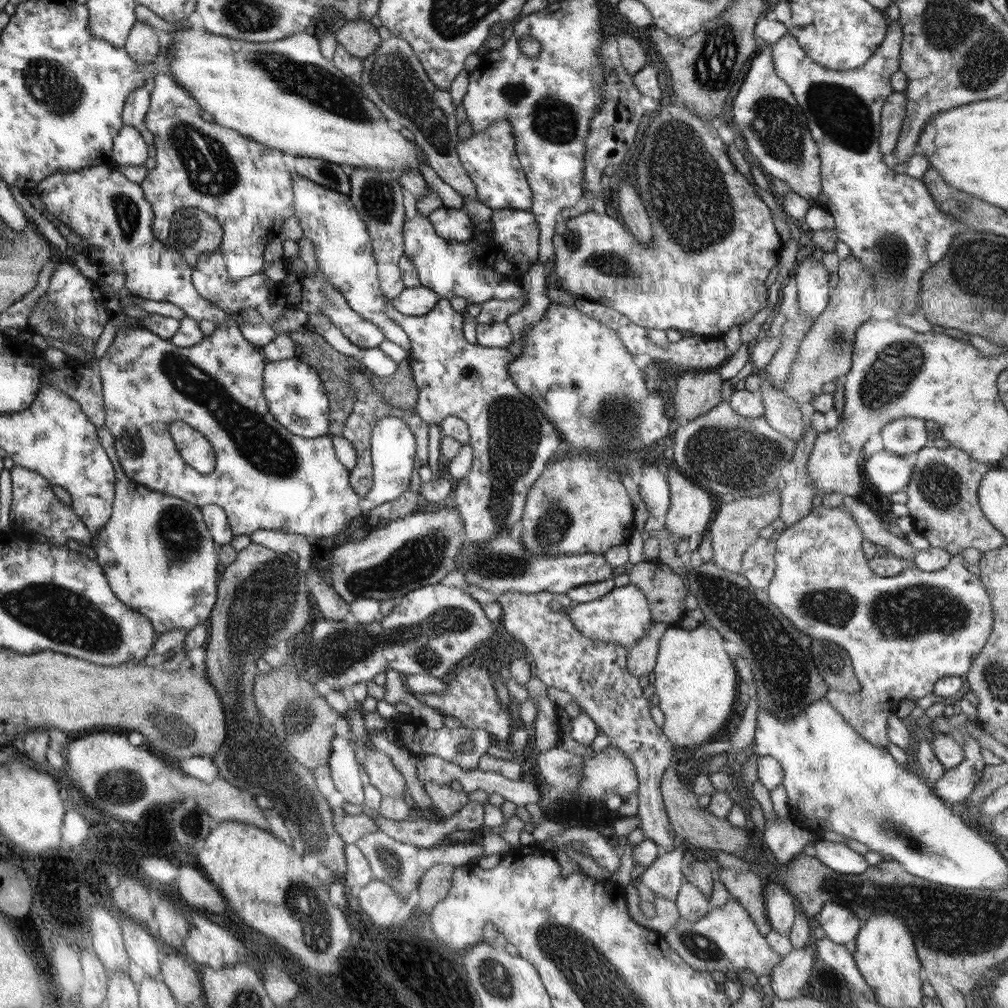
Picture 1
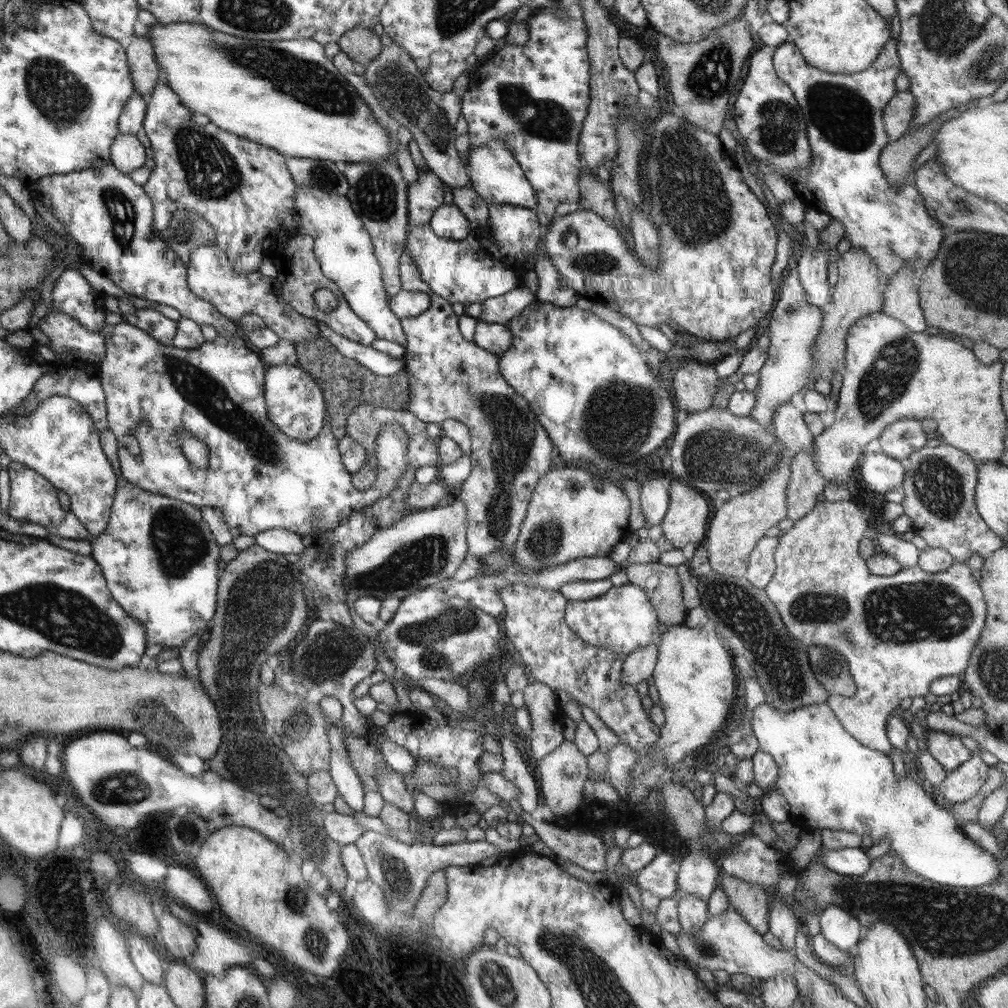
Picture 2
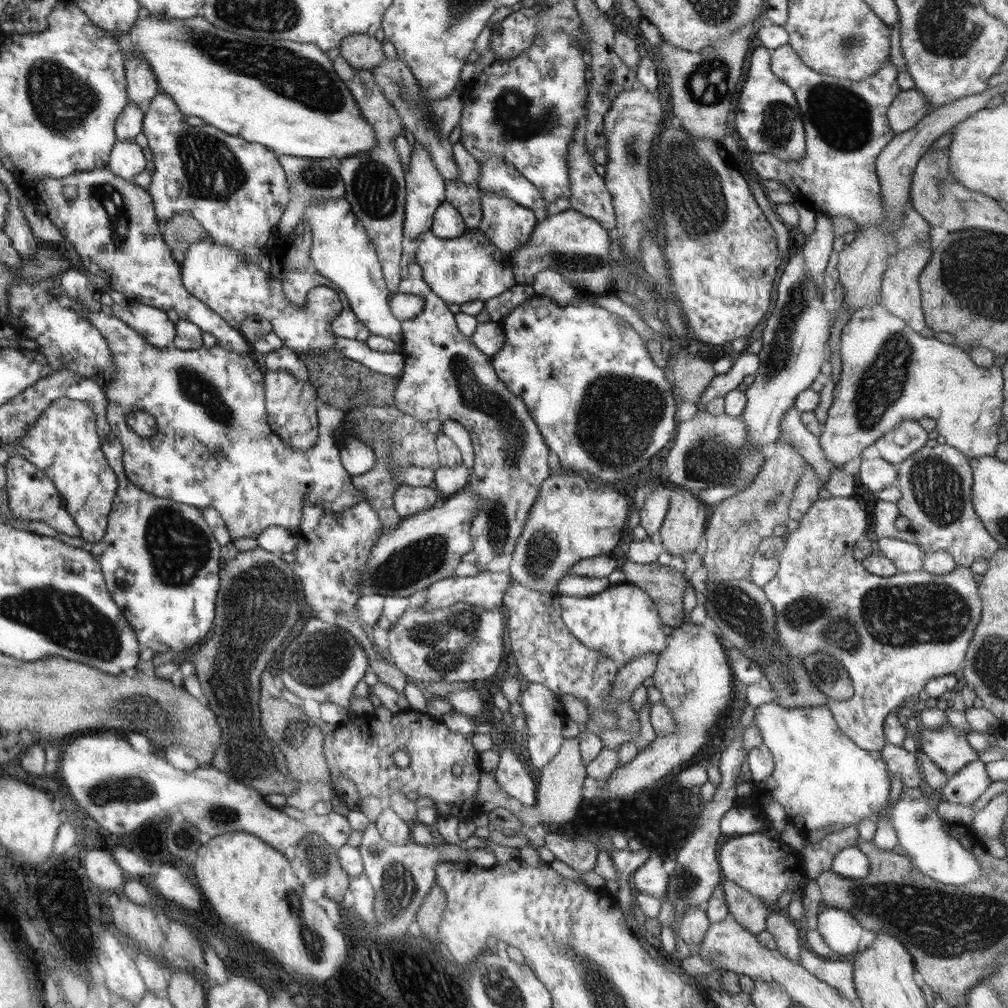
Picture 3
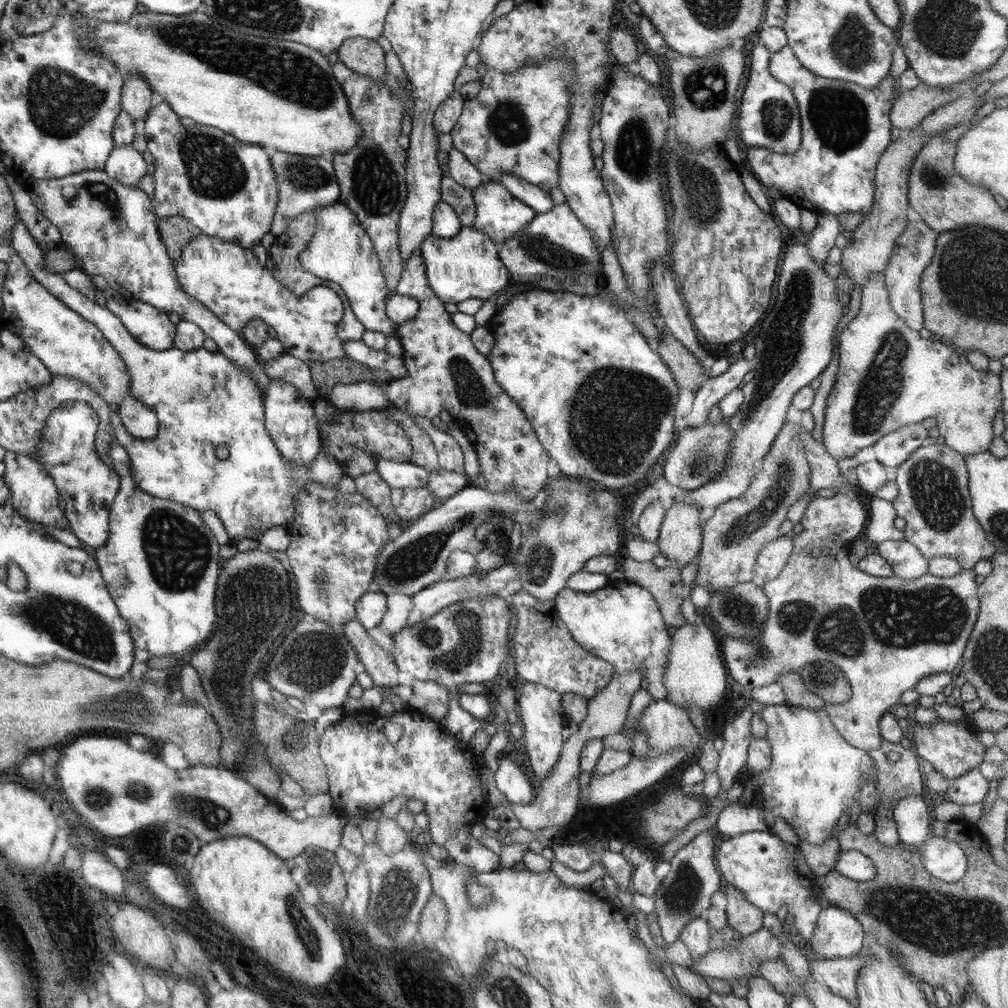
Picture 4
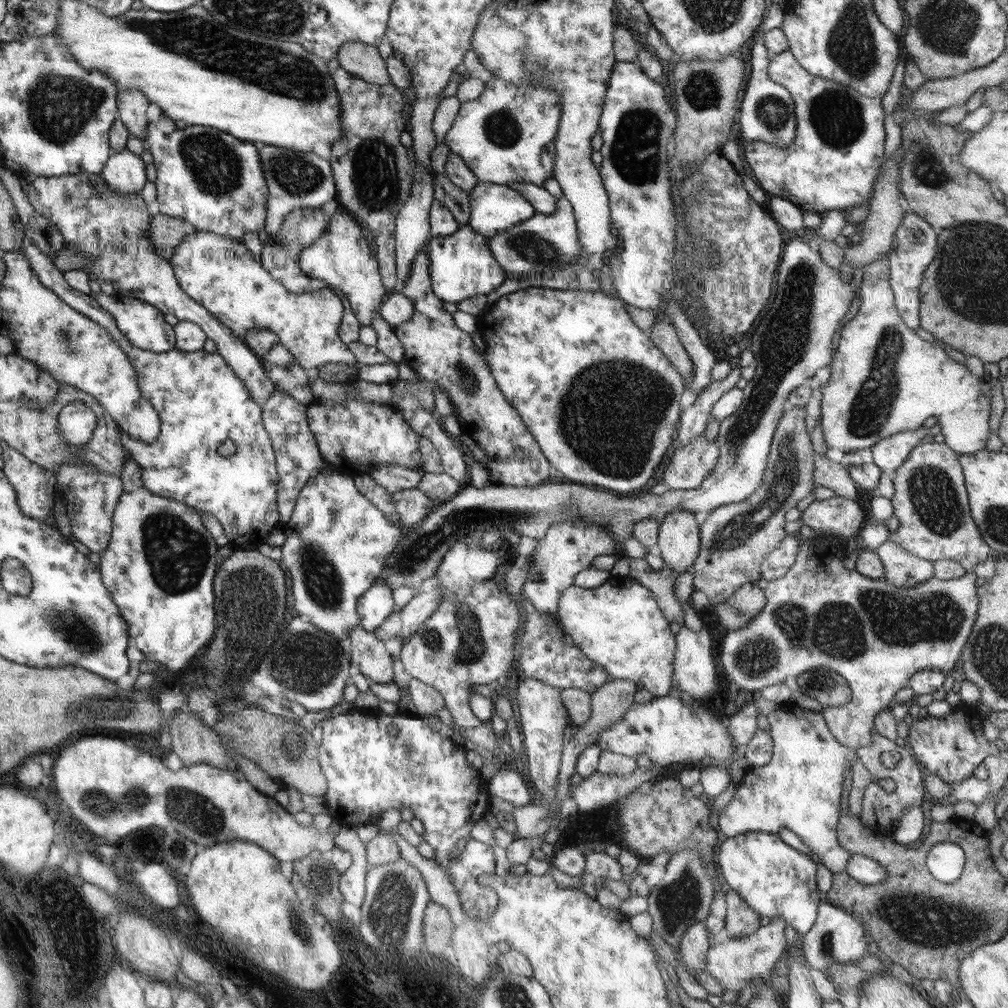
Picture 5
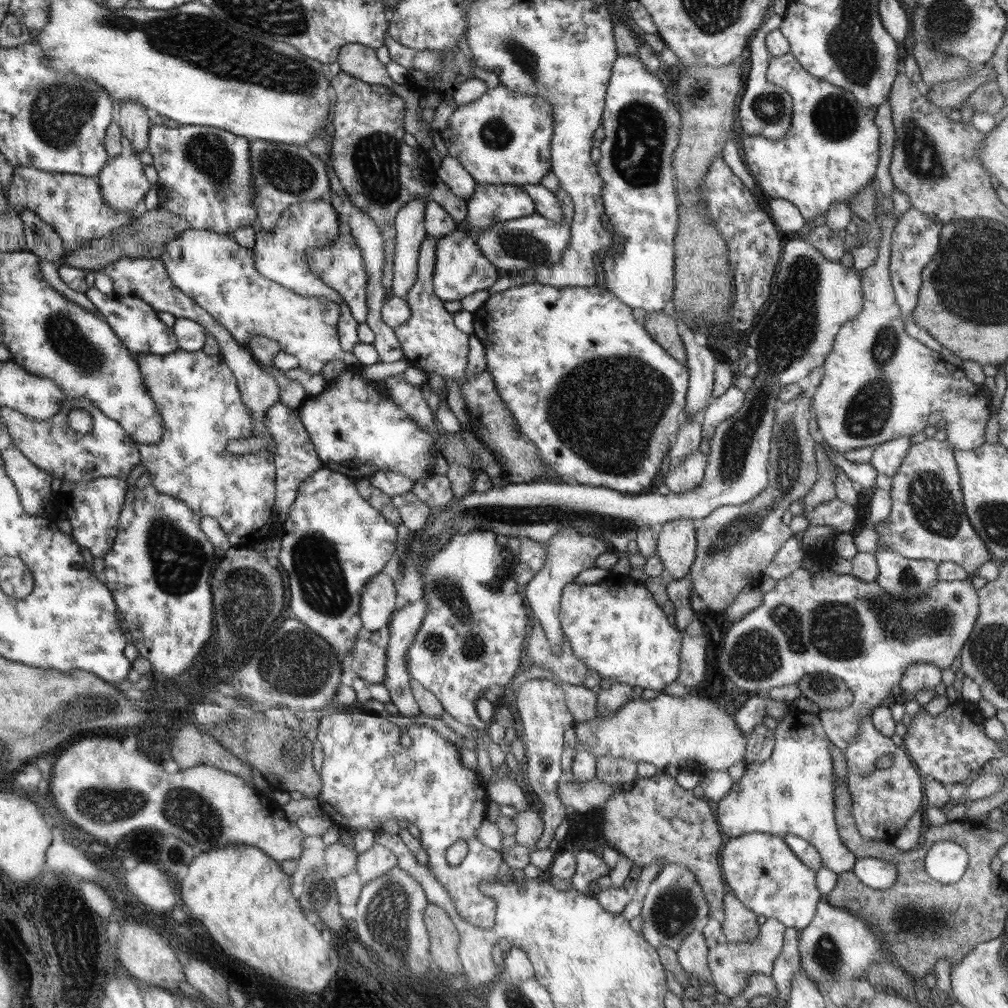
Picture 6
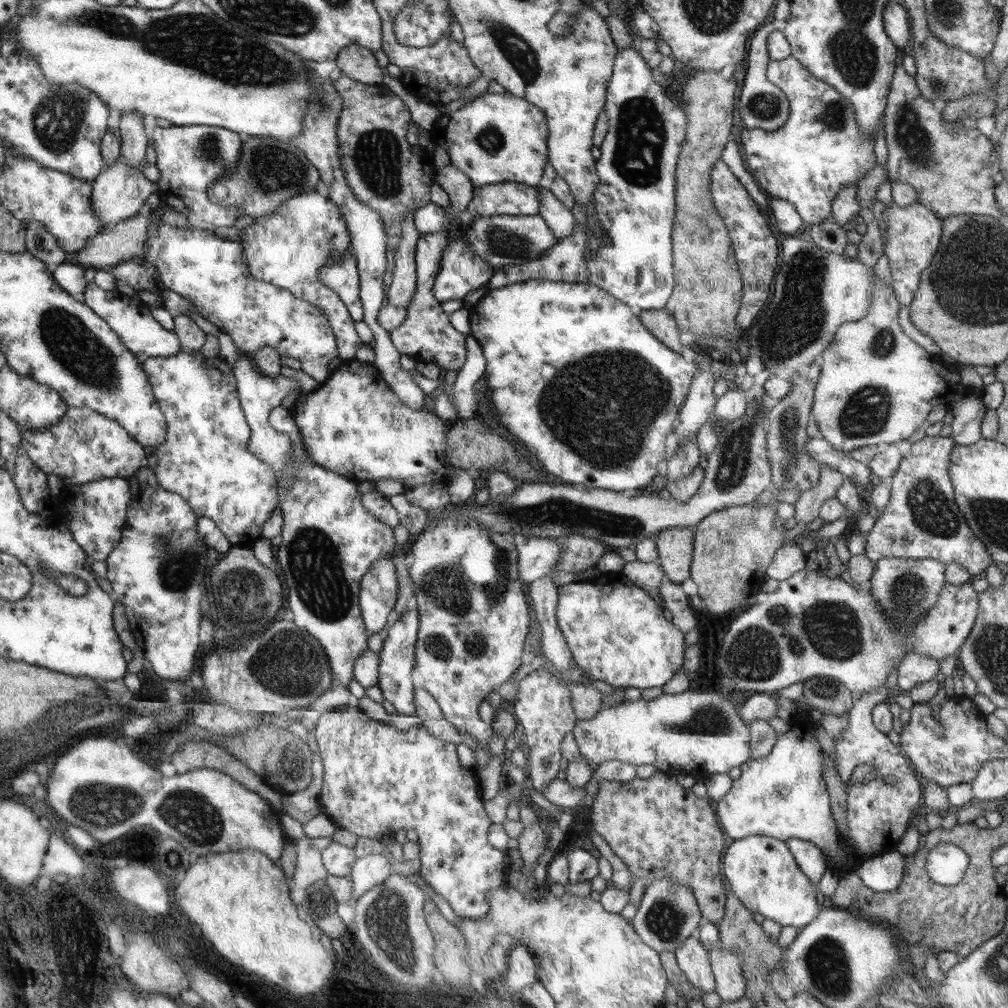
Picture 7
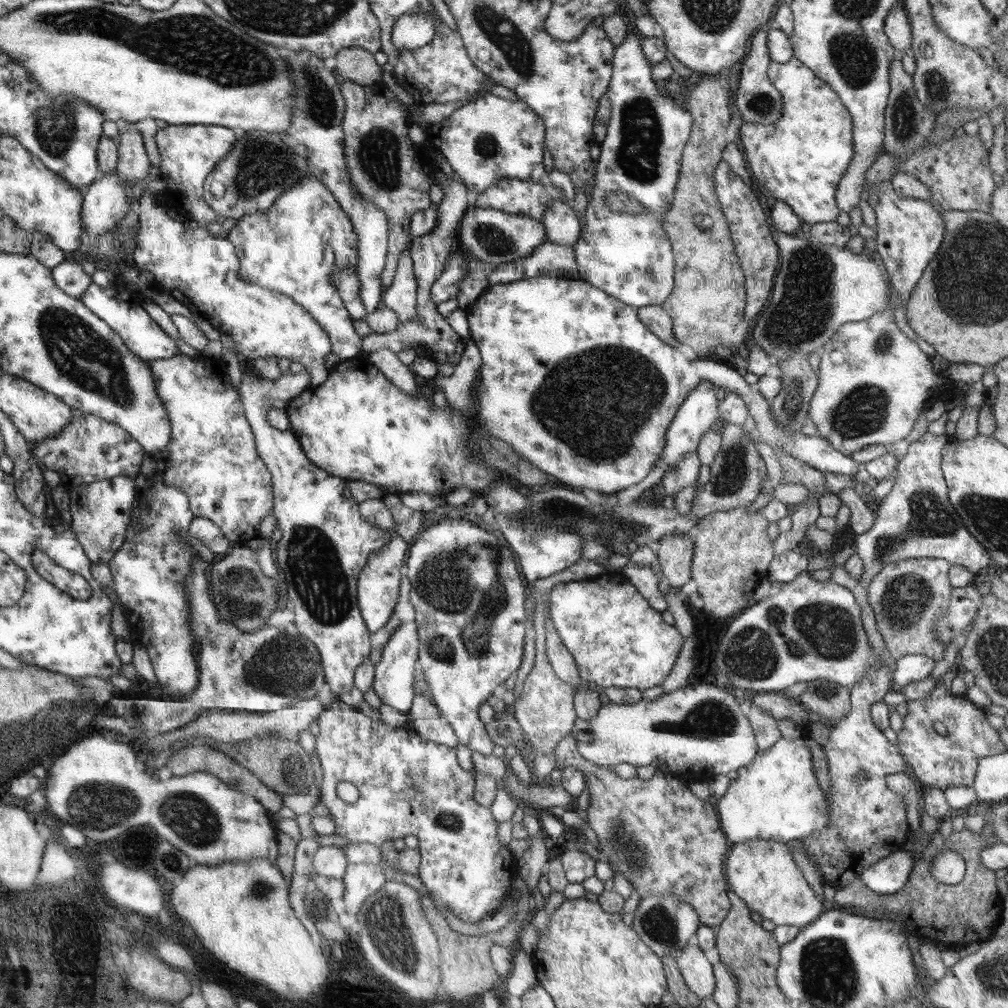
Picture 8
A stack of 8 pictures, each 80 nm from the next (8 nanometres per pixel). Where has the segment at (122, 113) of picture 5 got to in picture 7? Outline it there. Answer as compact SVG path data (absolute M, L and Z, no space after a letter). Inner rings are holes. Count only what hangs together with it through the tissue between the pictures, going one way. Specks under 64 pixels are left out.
M129 112L121 116L118 122L123 161L140 172L146 166L146 148L148 148L148 138L144 134L142 119L144 116L141 114Z

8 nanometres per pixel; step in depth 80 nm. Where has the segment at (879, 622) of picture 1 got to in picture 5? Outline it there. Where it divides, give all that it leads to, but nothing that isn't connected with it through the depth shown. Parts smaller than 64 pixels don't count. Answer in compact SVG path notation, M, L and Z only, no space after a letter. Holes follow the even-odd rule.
M835 496L828 500L815 500L804 511L801 512L801 520L806 526L810 526L816 532L822 532L811 539L799 536L800 547L798 547L798 555L796 555L796 563L787 573L779 579L771 580L765 589L765 597L767 598L764 608L758 613L744 628L729 631L722 640L722 648L720 648L720 666L726 672L726 676L738 684L744 690L750 690L755 694L762 688L772 686L774 684L782 684L784 682L795 681L796 677L804 671L814 668L828 668L837 672L838 675L843 676L851 688L853 693L852 700L846 705L839 706L837 709L824 709L821 711L827 727L831 734L834 735L842 746L846 748L862 748L864 745L869 745L871 736L873 735L874 719L876 715L883 710L886 710L890 703L895 702L897 692L908 687L908 681L915 672L921 670L939 670L949 673L960 655L962 654L964 645L967 643L968 637L974 628L975 620L977 619L977 610L979 607L979 598L977 595L976 573L968 572L962 578L954 578L952 580L942 580L932 577L926 582L921 582L912 588L896 588L884 578L868 578L858 574L855 570L850 571L844 568L843 561L846 558L846 538L855 537L865 524L864 510L858 505L857 500L850 500L849 498L842 498L842 496Z

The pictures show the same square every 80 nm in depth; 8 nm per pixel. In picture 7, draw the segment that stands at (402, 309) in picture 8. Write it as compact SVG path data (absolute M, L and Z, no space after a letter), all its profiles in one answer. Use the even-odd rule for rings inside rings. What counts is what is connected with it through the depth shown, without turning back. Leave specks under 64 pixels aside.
M416 210L403 215L403 240L396 254L393 282L389 286L388 302L398 308L406 308L417 290L416 250L422 234L414 226Z

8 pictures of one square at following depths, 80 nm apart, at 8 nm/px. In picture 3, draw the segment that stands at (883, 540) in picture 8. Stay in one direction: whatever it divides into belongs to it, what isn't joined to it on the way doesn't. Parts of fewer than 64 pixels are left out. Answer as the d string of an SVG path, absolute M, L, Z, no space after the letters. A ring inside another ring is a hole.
M938 444L934 448L924 446L914 452L907 460L898 465L898 484L902 497L896 502L900 514L910 520L909 529L916 540L916 545L923 553L943 551L950 554L957 566L970 567L973 562L988 560L1000 549L998 540L986 530L984 523L974 510L972 497L972 484L974 484L970 458L966 457L956 448L946 444Z

